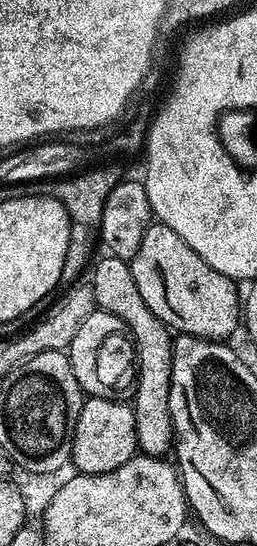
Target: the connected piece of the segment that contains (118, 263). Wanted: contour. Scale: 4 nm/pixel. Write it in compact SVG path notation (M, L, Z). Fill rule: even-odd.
M105 254L103 258L97 258L96 268L95 263L91 268L93 271L90 282L94 289L94 301L99 310L114 313L114 317L122 317L122 321L126 321L130 329L133 341L136 342L136 403L131 404L136 426L136 446L145 455L164 457L169 454L174 443L172 418L168 412L173 336L164 322L154 317L154 313L150 313L146 301L142 301L142 293L138 293L138 285L134 285L134 273L129 260L110 254Z

